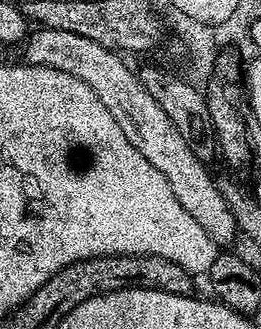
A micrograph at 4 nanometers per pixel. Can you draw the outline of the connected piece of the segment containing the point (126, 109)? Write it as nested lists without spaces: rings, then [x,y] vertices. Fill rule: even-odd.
[[[38,28],[30,32],[23,42],[25,48],[24,64],[42,65],[59,69],[79,78],[95,95],[107,111],[111,111],[115,123],[123,130],[123,135],[131,142],[131,147],[151,163],[171,183],[171,191],[175,191],[175,199],[203,227],[205,234],[219,247],[229,247],[233,240],[239,237],[235,215],[231,215],[231,207],[227,207],[227,199],[219,191],[214,174],[209,174],[210,166],[201,161],[195,151],[191,151],[191,143],[183,139],[175,123],[163,111],[159,103],[143,87],[136,68],[128,65],[126,58],[116,49],[103,47],[103,43],[94,43],[84,35],[74,35],[72,31],[55,31],[54,29]],[[125,60],[125,61],[124,61]]]

